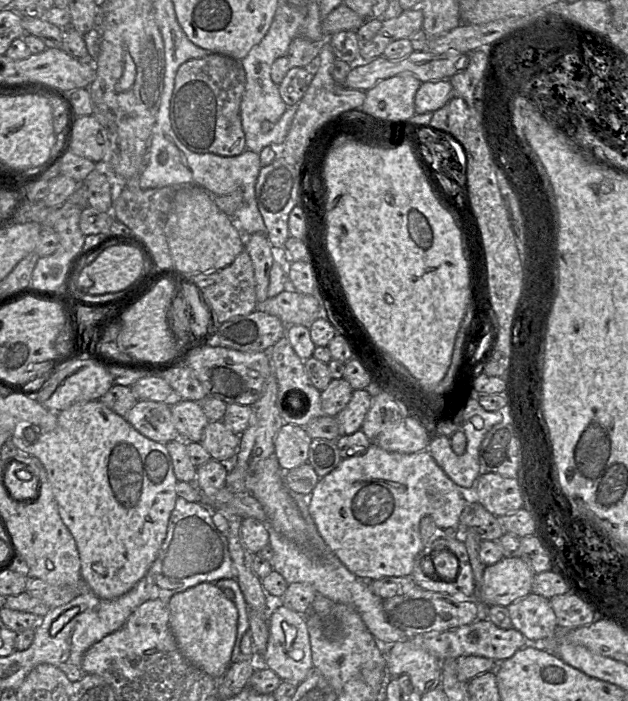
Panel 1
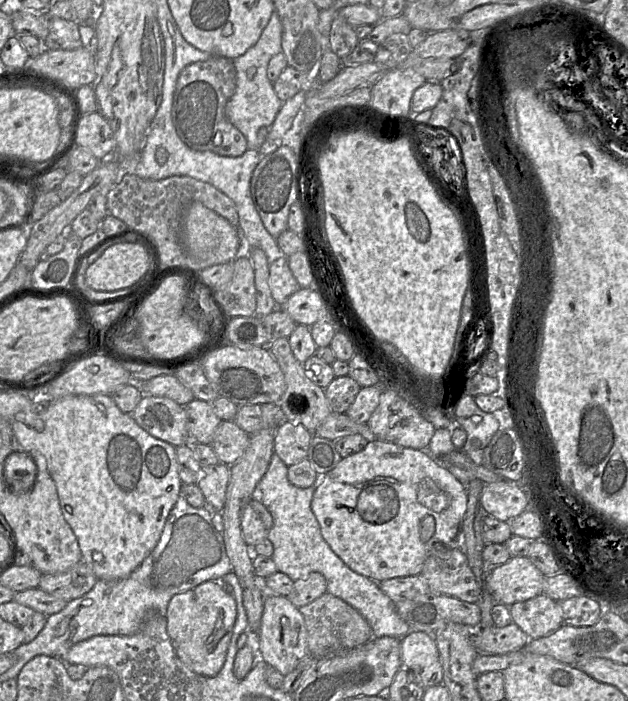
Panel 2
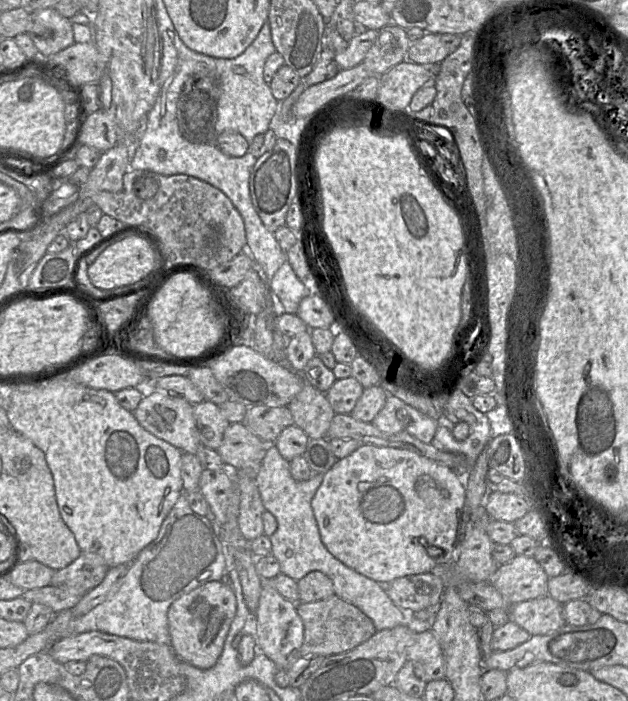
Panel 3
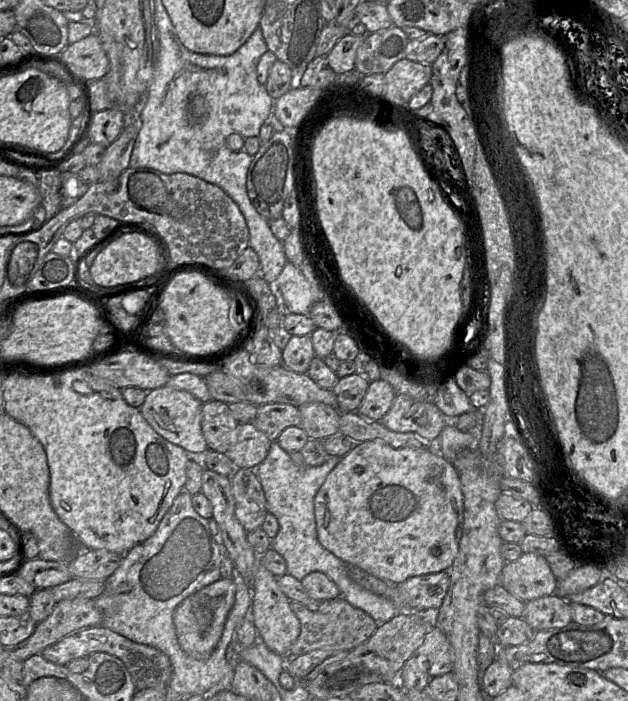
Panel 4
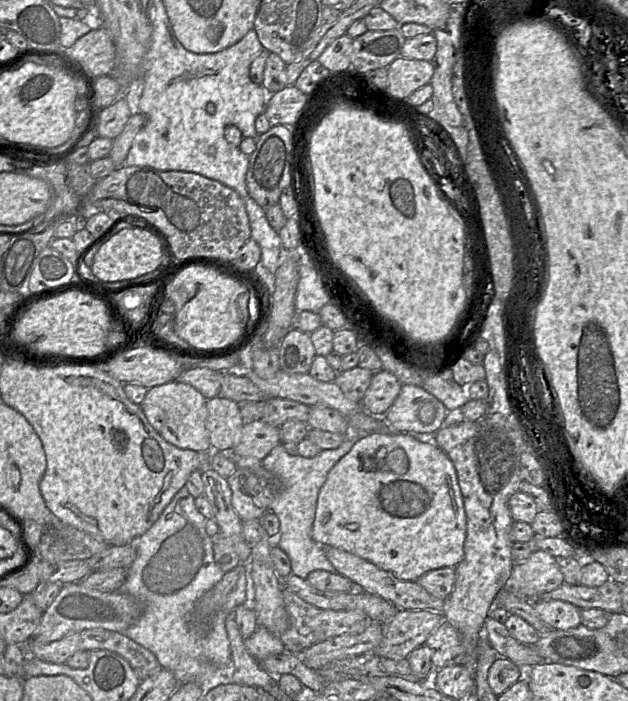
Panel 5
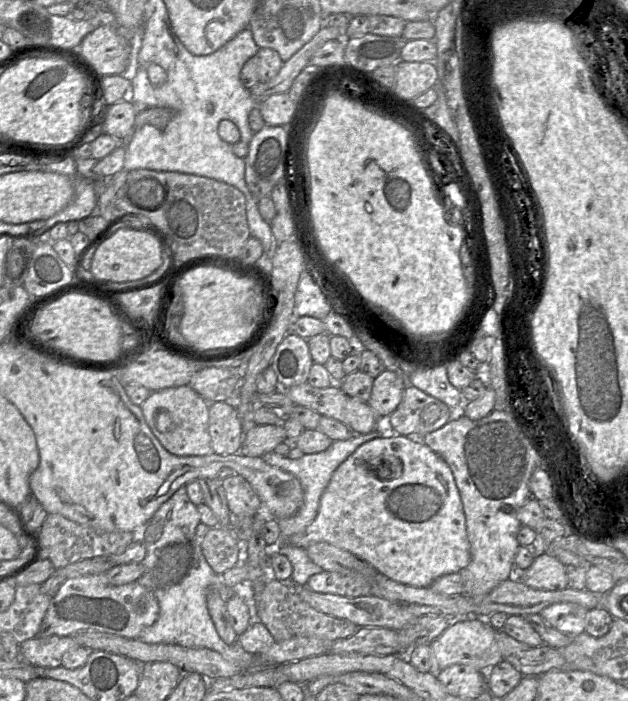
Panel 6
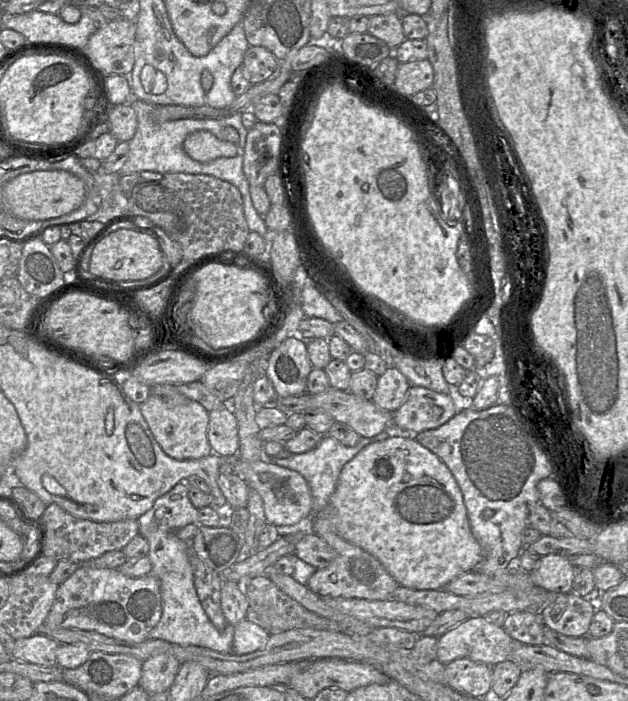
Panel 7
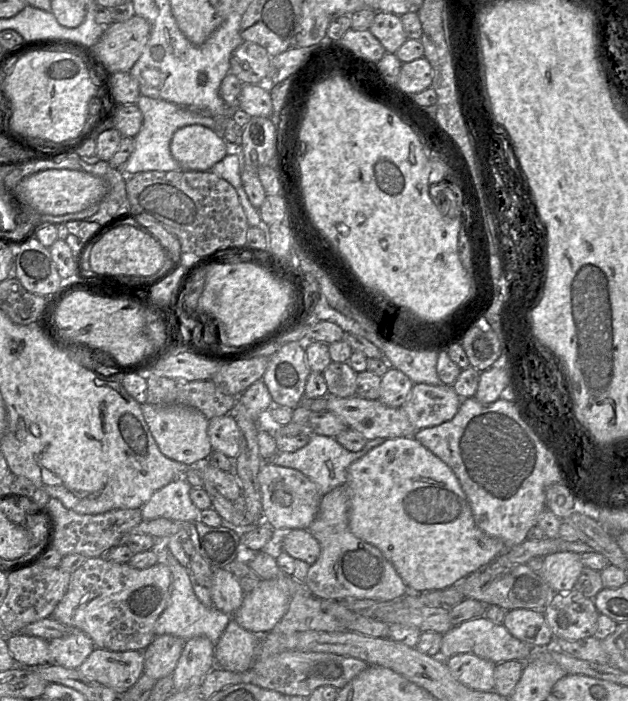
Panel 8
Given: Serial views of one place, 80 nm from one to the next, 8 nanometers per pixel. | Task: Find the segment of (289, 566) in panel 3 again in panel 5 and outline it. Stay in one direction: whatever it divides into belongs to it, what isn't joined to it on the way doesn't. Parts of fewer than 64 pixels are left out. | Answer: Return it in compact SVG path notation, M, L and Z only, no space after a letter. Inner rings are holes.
M351 433L345 436L342 444L333 450L320 451L313 458L304 458L299 455L289 455L280 443L261 461L262 466L276 480L276 489L269 497L269 510L280 522L280 530L274 545L281 548L291 562L291 574L306 579L309 573L317 570L335 572L328 560L324 548L311 537L312 525L315 518L318 494L326 481L332 467L349 453L359 435Z

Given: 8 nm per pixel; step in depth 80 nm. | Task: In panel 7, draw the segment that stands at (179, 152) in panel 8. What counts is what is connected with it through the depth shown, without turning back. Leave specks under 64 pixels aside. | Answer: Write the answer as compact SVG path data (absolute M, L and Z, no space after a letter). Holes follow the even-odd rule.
M207 130L190 133L183 143L183 149L192 159L207 163L220 157L235 157L238 146L232 142L218 139Z

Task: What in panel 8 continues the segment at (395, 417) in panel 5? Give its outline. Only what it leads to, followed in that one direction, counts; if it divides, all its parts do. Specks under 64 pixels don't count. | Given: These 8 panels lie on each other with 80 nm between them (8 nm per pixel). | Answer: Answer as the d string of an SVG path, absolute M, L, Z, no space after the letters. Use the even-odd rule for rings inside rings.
M414 384L401 409L416 431L438 426L454 418L460 408L460 396L452 386Z

